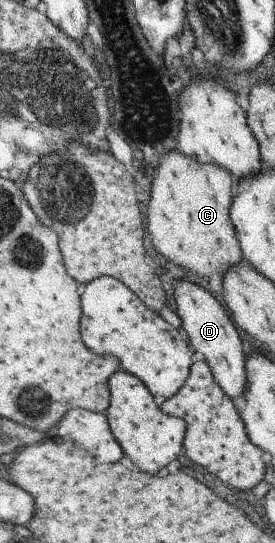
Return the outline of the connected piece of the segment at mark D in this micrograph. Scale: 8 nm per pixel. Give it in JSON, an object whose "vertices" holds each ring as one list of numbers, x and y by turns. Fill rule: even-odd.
{"vertices":[[187,279,173,283,173,297,176,304,176,314,180,317,182,330,188,336,188,344,193,352,200,352,208,365,214,382,227,394,232,401,239,404,246,382,245,355,242,352,242,342,236,333,236,328,228,319,224,307,203,287]]}

